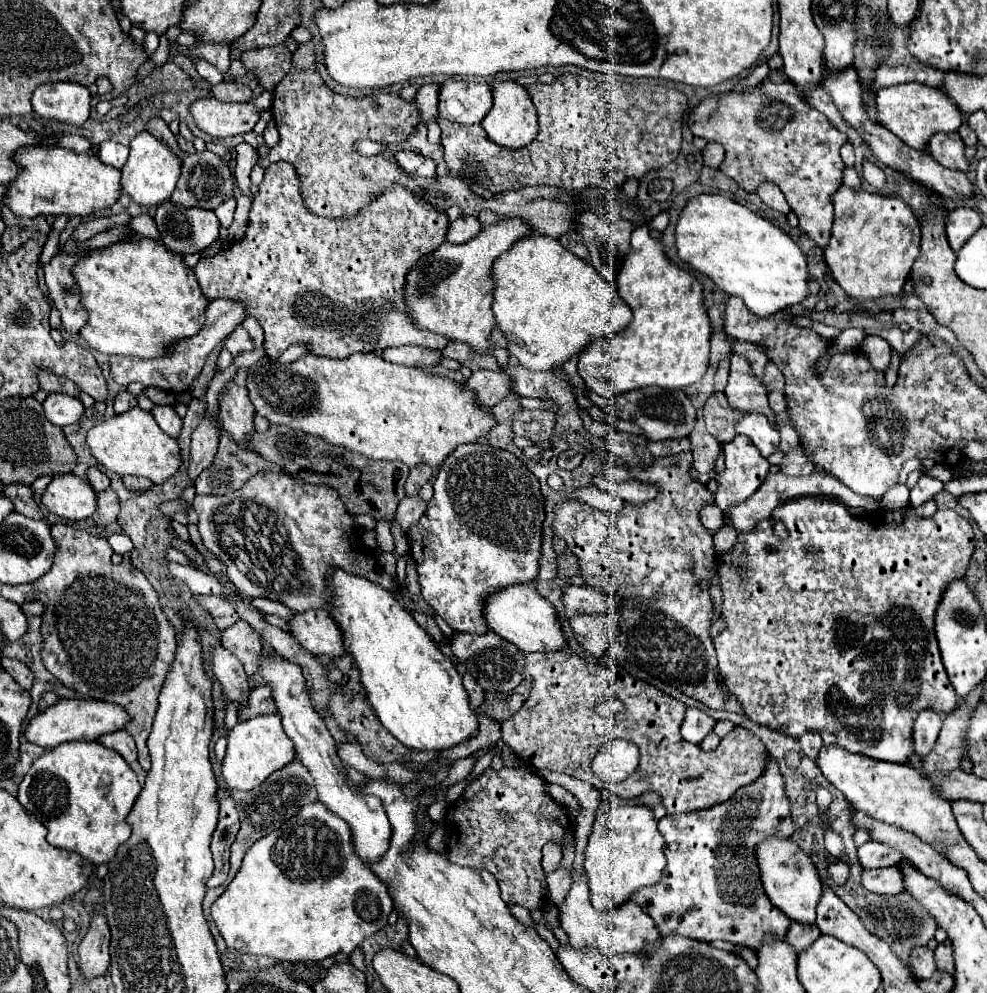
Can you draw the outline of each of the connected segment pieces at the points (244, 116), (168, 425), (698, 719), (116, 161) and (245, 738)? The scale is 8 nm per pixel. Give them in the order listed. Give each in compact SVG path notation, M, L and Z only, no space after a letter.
M263 91L255 101L245 103L225 103L215 97L199 99L191 105L193 119L199 129L215 139L225 139L233 135L249 133L261 119L261 111L271 107L273 93Z
M155 405L151 413L155 415L157 425L159 425L159 427L161 427L161 429L163 429L167 435L177 437L177 435L181 433L181 425L183 425L183 421L181 421L181 417L175 413L175 409L173 409L173 407Z
M689 707L685 711L685 719L683 719L683 725L681 725L681 735L683 735L683 739L687 739L691 743L701 743L703 737L713 731L713 725L715 725L713 717L709 717L701 709Z
M103 141L99 145L99 151L97 151L99 159L115 169L121 169L123 163L127 161L127 155L129 155L129 149L121 143L115 143L115 141Z
M257 715L247 721L239 721L229 737L227 737L227 755L223 763L223 775L227 787L235 787L241 791L253 789L261 785L273 771L289 765L295 759L295 749L291 745L291 739L285 735L281 725L281 715Z

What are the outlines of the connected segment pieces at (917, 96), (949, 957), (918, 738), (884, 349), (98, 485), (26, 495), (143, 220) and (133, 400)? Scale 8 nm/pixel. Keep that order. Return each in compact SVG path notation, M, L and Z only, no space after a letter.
M903 83L903 87L885 87L875 93L875 107L877 107L877 121L905 141L909 147L923 151L929 143L931 135L939 131L957 131L963 123L961 111L951 103L951 99L941 93L937 87L927 87L923 83Z
M943 941L939 943L939 947L935 949L935 963L937 963L937 969L941 971L947 971L947 973L955 973L955 963L953 963L953 947L951 947L951 941Z
M921 711L919 713L919 717L915 721L915 733L913 733L915 753L919 757L925 757L927 753L933 751L933 745L937 741L941 725L943 725L943 717L937 715L935 711Z
M867 335L867 337L863 339L861 349L867 353L867 357L871 359L871 363L873 363L877 369L885 371L885 369L889 367L891 345L889 345L885 339L881 339L881 337L877 337L877 335Z
M89 467L89 469L87 469L87 479L89 479L89 483L93 485L93 489L95 489L97 493L101 493L103 489L107 489L107 487L111 485L109 477L107 477L99 467Z
M11 483L11 485L9 485L1 495L9 497L9 499L13 501L17 513L27 515L27 517L33 517L33 519L47 521L47 517L45 517L43 511L41 511L41 505L39 505L39 501L35 499L33 489L31 489L29 485L23 485L23 483L15 485L15 483Z
M139 215L139 217L133 217L131 219L131 229L137 231L139 237L147 237L147 239L153 239L153 241L159 241L161 243L161 235L155 227L155 221L151 215Z
M123 391L123 393L115 395L115 403L113 403L115 413L125 413L127 409L131 409L135 405L137 405L137 397L133 393L129 393L129 391Z

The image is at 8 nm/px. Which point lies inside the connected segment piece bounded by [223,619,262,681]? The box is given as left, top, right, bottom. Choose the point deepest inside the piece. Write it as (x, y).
(240, 639)

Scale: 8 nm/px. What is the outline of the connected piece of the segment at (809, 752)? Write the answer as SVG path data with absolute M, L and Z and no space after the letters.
M807 733L807 735L803 735L801 739L799 739L799 743L801 743L801 749L803 749L803 753L809 757L809 759L817 759L817 755L819 755L819 751L821 751L821 747L823 747L823 741L821 741L821 737L817 735L817 733Z

